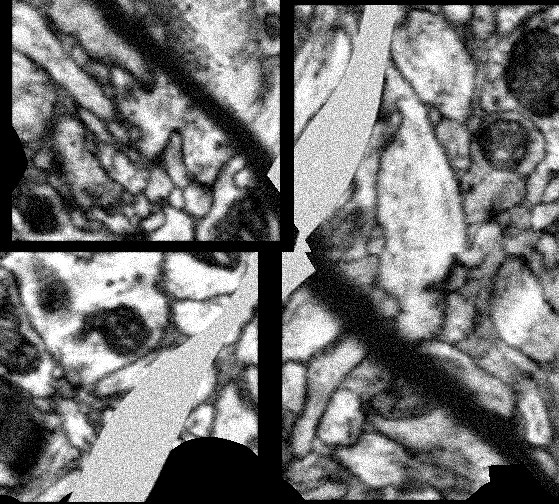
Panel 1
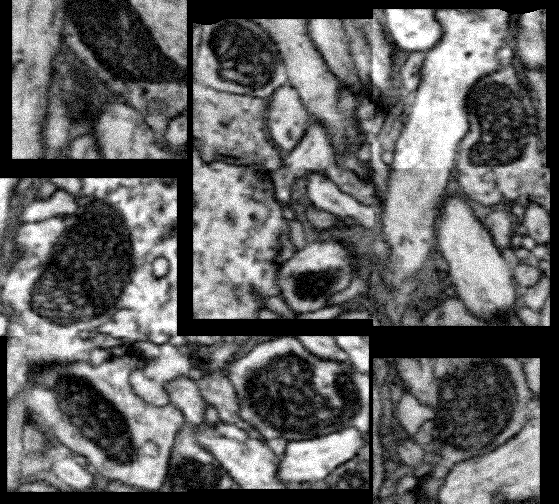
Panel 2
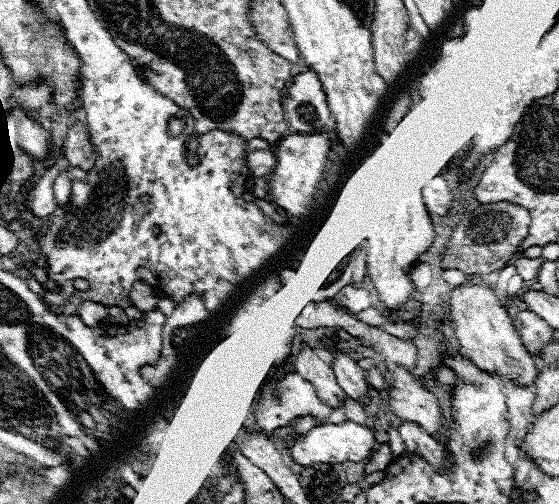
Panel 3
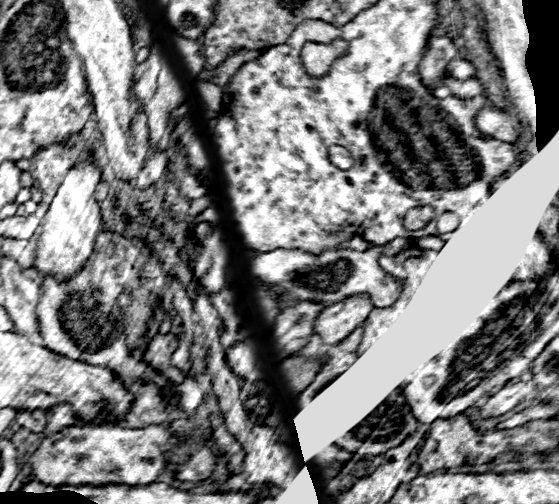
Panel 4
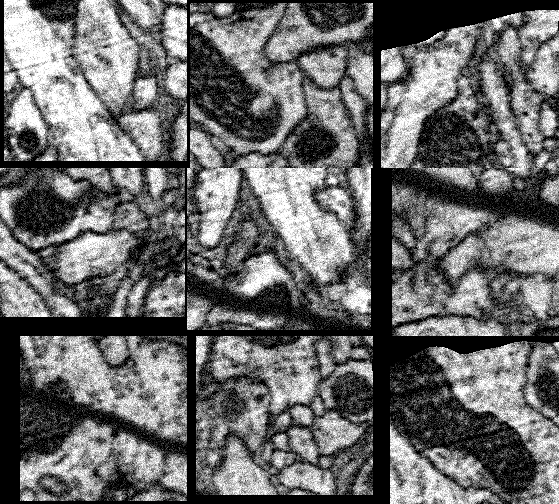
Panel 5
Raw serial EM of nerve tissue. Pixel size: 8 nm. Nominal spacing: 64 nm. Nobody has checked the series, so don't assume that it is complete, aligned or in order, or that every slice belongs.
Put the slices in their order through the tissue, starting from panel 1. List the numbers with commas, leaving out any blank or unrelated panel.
1, 3, 5, 4, 2

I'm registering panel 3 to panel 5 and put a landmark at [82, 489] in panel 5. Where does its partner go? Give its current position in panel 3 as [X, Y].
[120, 298]

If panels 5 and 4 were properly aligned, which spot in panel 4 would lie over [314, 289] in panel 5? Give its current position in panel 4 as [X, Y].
[156, 173]

